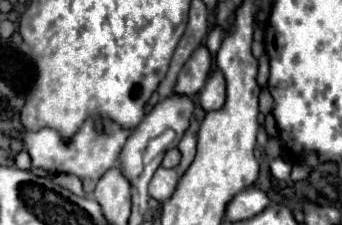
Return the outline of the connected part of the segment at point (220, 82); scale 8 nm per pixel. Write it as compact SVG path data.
M214 69L208 75L208 81L200 93L200 105L204 111L212 111L212 109L220 109L224 105L224 97L226 97L226 81L220 69Z

